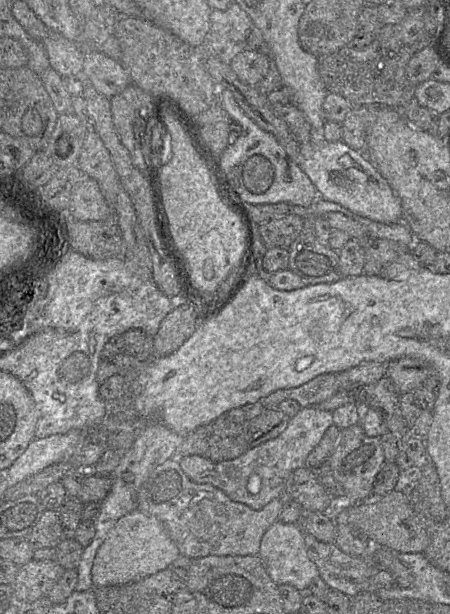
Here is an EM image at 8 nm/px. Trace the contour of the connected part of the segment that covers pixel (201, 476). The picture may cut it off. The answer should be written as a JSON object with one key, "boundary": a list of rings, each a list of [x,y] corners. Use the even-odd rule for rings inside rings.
{"boundary":[[[317,406],[305,407],[290,418],[286,429],[279,436],[249,448],[236,459],[213,463],[199,456],[188,456],[178,458],[179,464],[192,482],[212,485],[222,490],[231,500],[260,510],[273,499],[289,499],[287,481],[296,469],[305,466],[307,456],[333,424],[331,411],[321,410]]]}

